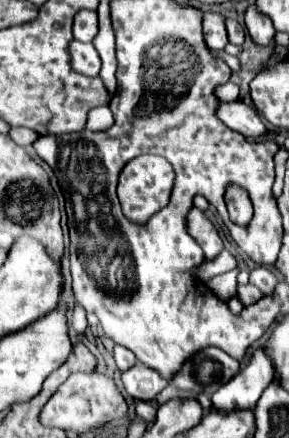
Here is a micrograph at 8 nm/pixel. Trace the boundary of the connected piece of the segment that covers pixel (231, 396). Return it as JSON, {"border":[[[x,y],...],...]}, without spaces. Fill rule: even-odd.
{"border":[[[259,347],[253,353],[249,365],[211,395],[211,409],[221,413],[231,413],[235,409],[251,409],[255,407],[257,399],[261,397],[263,389],[271,383],[271,379],[273,365]]]}

